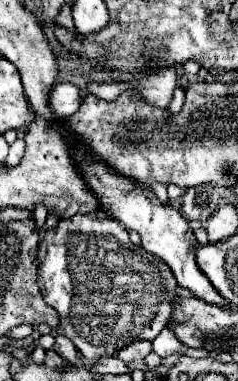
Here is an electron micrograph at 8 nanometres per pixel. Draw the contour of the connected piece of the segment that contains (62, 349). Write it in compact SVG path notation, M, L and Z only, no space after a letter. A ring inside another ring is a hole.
M57 335L57 337L55 337L55 347L53 347L53 349L55 349L59 355L63 355L69 365L75 365L79 353L77 353L77 347L75 347L67 337Z

